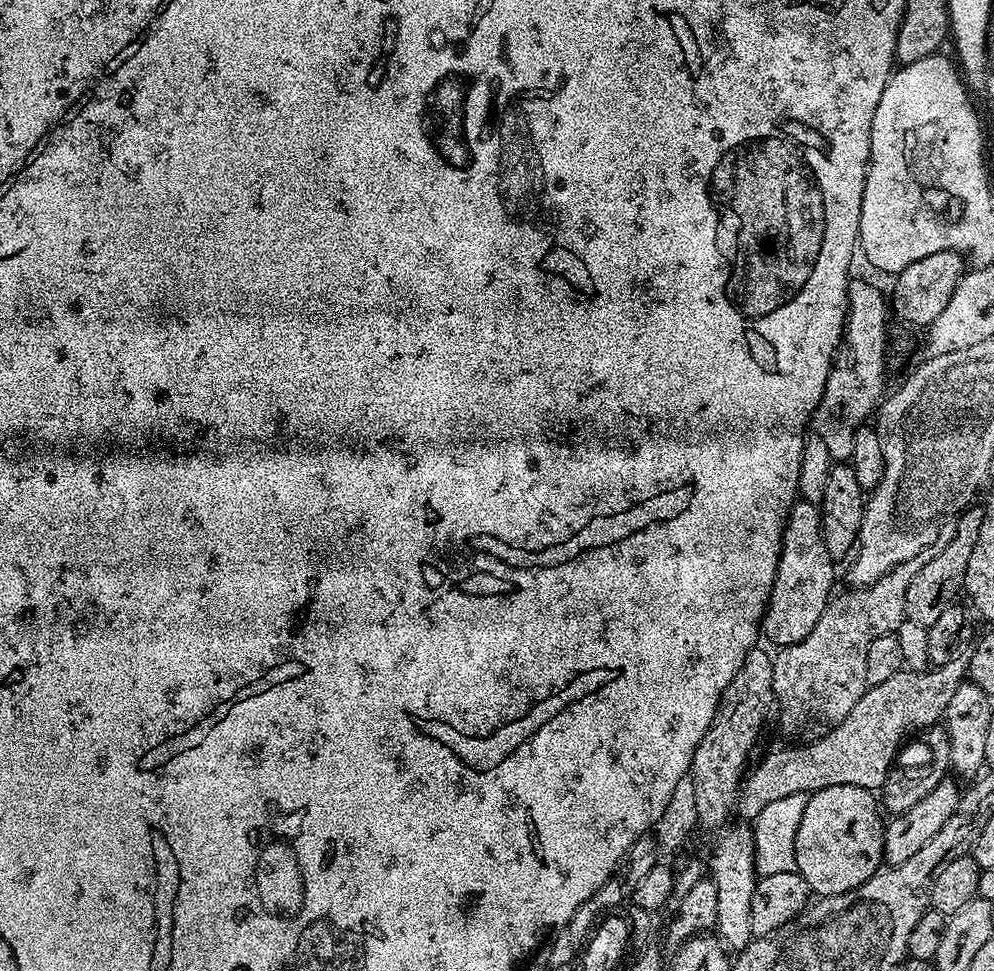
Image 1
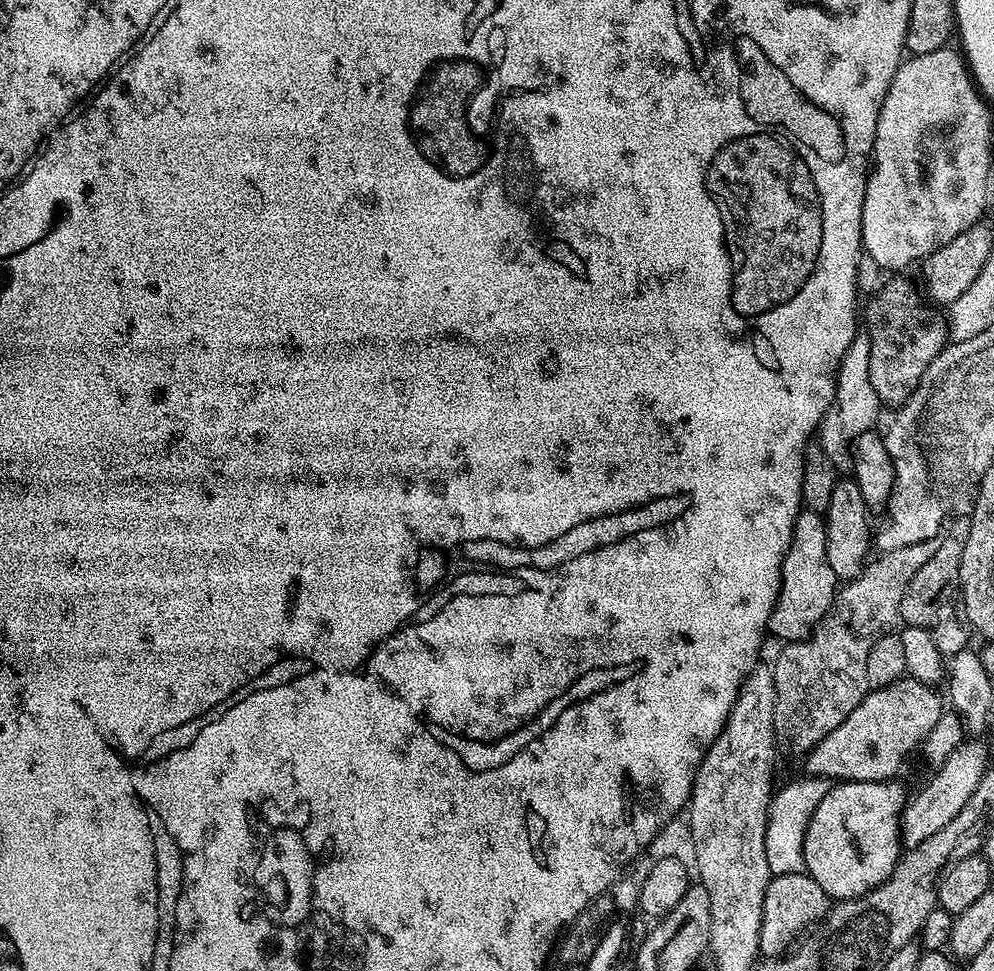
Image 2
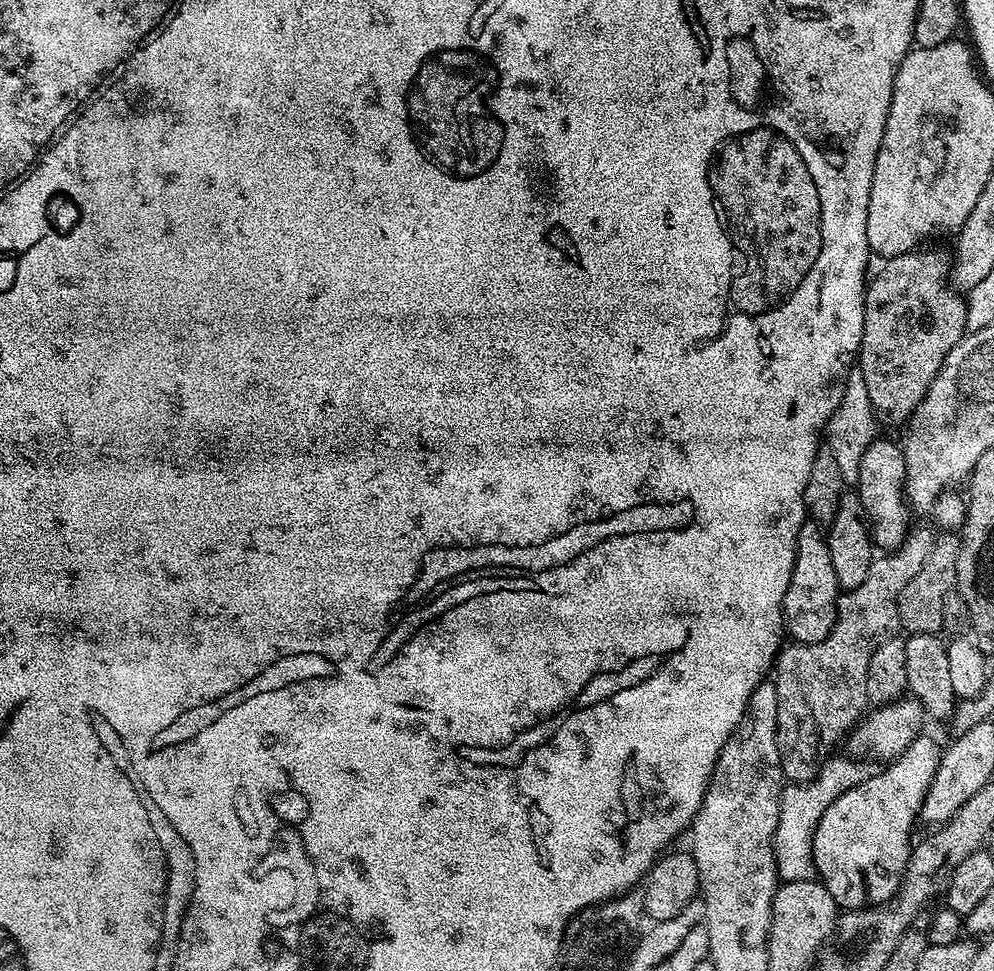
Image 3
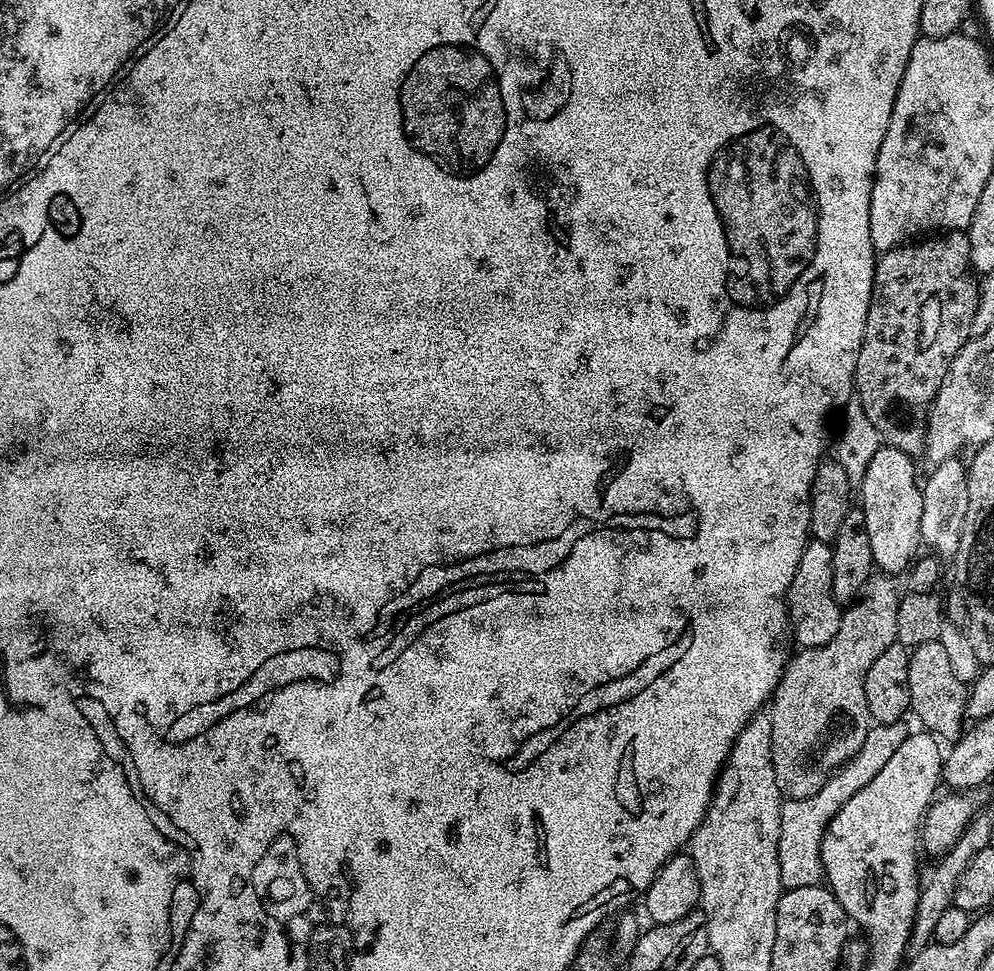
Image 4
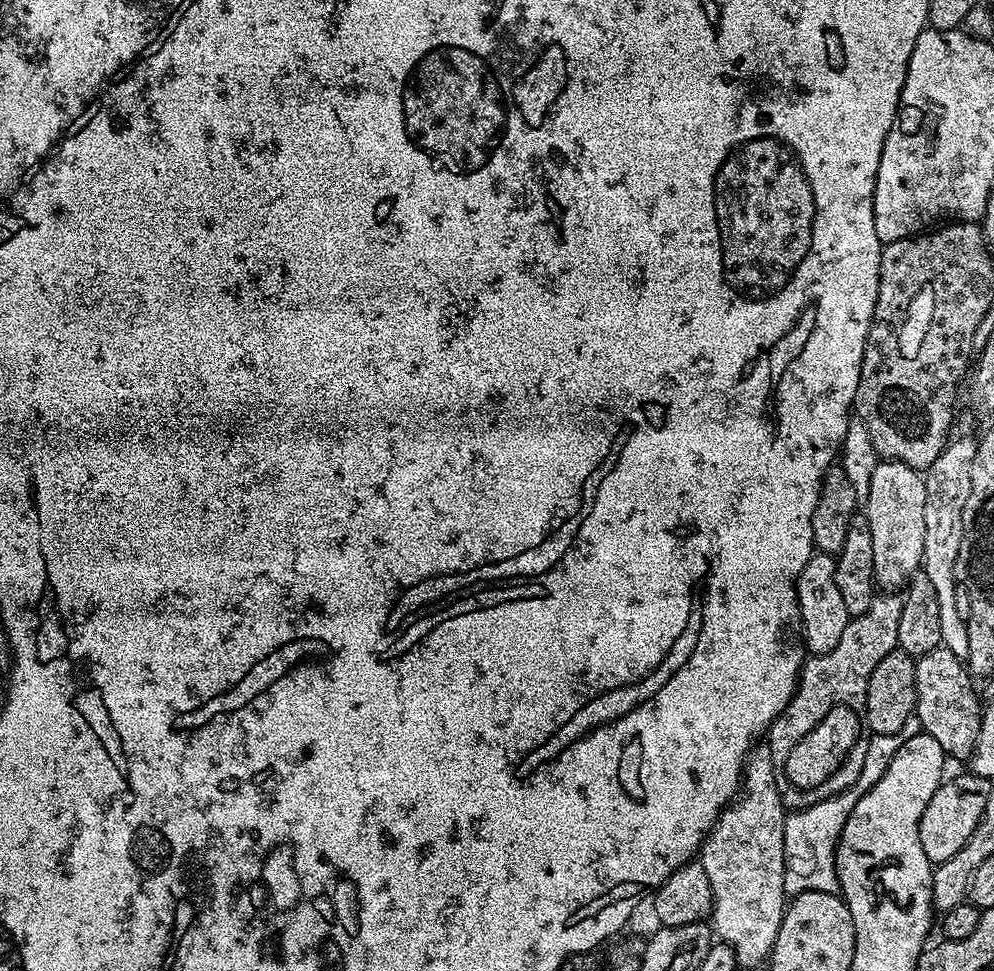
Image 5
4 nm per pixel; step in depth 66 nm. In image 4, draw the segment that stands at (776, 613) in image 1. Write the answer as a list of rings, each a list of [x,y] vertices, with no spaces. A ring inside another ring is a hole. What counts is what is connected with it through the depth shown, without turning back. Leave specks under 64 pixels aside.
[[[809,539],[808,545],[802,550],[802,562],[798,562],[798,570],[794,572],[788,587],[787,598],[790,632],[800,648],[826,646],[826,642],[838,634],[842,605],[834,598],[833,582],[832,545]]]

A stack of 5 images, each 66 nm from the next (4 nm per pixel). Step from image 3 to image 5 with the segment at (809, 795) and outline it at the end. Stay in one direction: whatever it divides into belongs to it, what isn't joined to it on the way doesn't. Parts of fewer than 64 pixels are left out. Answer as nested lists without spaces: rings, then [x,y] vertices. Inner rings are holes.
[[[873,735],[868,742],[866,762],[862,766],[862,774],[846,790],[826,798],[822,802],[814,802],[814,806],[806,806],[789,811],[784,818],[784,890],[789,897],[803,892],[836,892],[839,889],[836,873],[836,844],[842,834],[842,826],[846,826],[846,818],[850,818],[850,810],[882,778],[888,769],[892,756],[902,746],[905,737]]]

